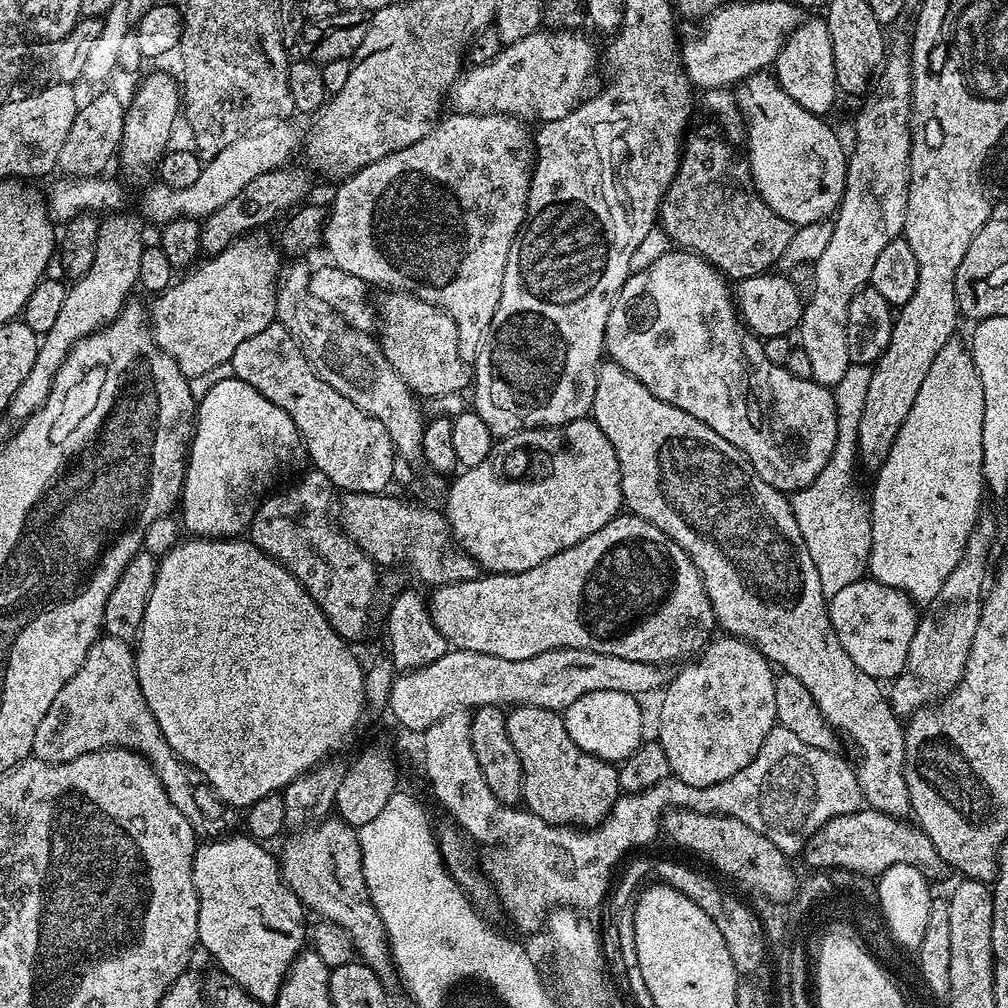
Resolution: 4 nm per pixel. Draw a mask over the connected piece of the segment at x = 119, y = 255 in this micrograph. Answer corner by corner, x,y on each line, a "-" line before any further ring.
108,214
100,220
94,262
90,262
90,270
86,270
86,274
82,274
82,278
68,288
66,302
62,302
58,319
48,332
43,333
38,358
34,358
34,366
30,366
26,382
22,382
22,386
18,386
12,396
6,413
7,419
23,422
33,416
46,402
54,378
71,348
82,338
109,324
124,309
124,305
129,303
131,296
128,295
131,294
132,287
135,289
138,284
138,266
142,262
146,241
140,233
141,221
135,215
116,215
120,214

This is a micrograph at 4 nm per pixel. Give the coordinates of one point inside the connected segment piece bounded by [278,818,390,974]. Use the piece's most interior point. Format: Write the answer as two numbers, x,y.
323,866

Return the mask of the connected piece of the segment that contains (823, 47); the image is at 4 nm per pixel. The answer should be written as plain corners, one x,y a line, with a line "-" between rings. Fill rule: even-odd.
805,19
788,35
788,41
776,56
774,75
782,90
786,90
786,94
790,94
798,106
821,118
829,115
827,112
836,104
838,89
834,74
834,46
830,42
827,19

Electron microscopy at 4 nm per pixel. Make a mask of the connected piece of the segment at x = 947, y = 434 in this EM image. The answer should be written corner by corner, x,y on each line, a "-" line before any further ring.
953,338
938,350
938,358
930,362
930,370
926,370
926,378
922,378
922,386
918,389
918,398
914,398
914,406
910,406
910,414
906,414
906,422
902,422
902,430
898,430
898,438
894,438
894,446
890,446
890,454
882,462
882,466
875,473
876,485
870,492
870,554
868,555
867,575
871,579
877,580
879,584
885,584
891,588
897,588
899,592
904,592
912,597
916,602
927,602
933,600
938,590
942,590
942,582
950,578
950,570
958,566
962,554
968,545
970,534
975,530
976,525
982,515
980,509
980,499
986,496
986,487
983,478
983,448
982,448
982,420
983,420
983,392
982,384
978,378
978,370
972,361
969,352
969,345
960,338

